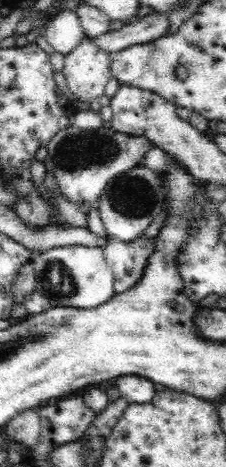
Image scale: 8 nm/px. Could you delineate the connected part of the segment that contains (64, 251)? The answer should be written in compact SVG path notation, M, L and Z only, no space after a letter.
M62 246L42 254L32 254L31 258L35 269L35 290L49 299L51 307L94 308L114 296L114 275L105 262L101 248Z

